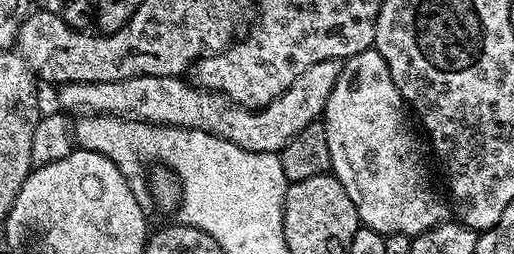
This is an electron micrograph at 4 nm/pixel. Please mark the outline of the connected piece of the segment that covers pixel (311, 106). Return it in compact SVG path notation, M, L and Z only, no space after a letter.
M327 59L312 65L298 77L286 92L261 108L238 106L216 91L184 82L181 76L134 77L120 82L72 82L58 88L58 103L63 112L74 117L90 115L119 115L137 122L160 126L184 127L188 130L210 132L248 152L282 151L290 140L308 125L317 122L324 113L330 93L341 75L343 60Z

